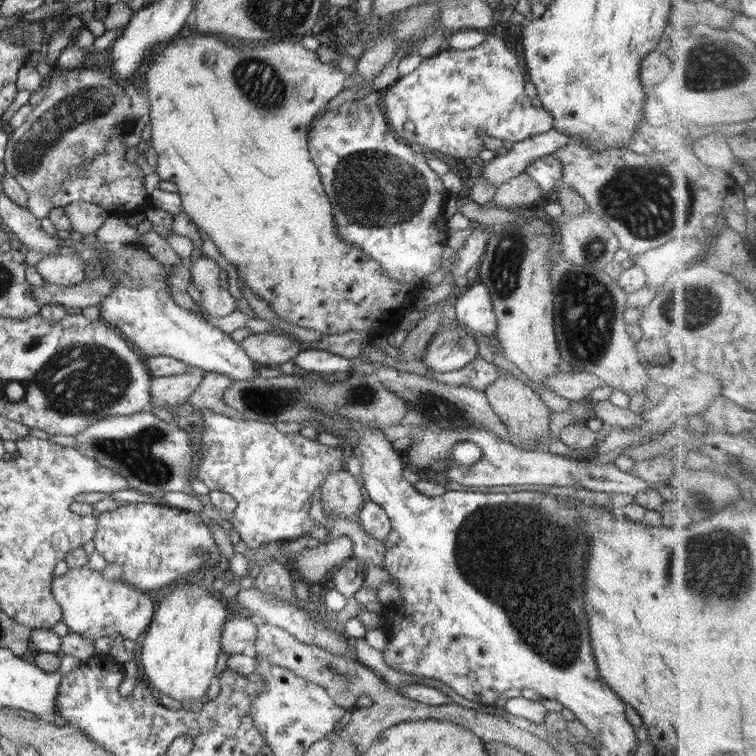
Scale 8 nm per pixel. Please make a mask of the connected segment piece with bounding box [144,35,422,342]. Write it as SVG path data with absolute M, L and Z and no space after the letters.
M192 36L192 38L176 38L164 43L158 51L146 61L146 88L150 100L151 147L158 155L156 172L161 180L173 182L177 186L177 193L181 198L183 210L191 221L202 228L206 238L210 238L217 246L222 256L236 266L240 281L242 281L257 297L263 298L282 320L290 324L298 324L308 330L322 332L323 335L342 334L350 331L366 331L370 342L378 336L390 335L396 330L398 320L414 307L414 298L421 290L421 283L409 282L400 284L369 257L363 250L344 242L335 230L335 218L332 205L323 189L323 184L317 167L312 162L308 146L308 133L311 123L320 110L342 92L348 84L348 78L337 63L322 63L316 51L304 48L292 41L270 41L266 46L232 46L217 36Z

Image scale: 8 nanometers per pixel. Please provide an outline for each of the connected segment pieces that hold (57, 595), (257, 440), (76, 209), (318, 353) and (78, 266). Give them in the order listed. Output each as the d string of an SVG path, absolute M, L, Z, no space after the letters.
M70 568L67 573L52 579L51 591L54 600L63 612L61 621L68 626L70 633L82 635L92 645L96 638L122 636L125 640L136 641L147 632L152 622L154 607L148 593L136 590L121 579L104 579L102 571L82 568Z
M200 411L204 430L196 478L209 490L230 494L237 508L230 516L233 528L247 548L267 542L291 541L305 536L324 542L330 535L309 517L312 496L328 474L346 468L347 449L330 448L302 434L283 434L275 425L254 420L234 420L225 414Z
M72 202L63 207L71 222L71 228L80 234L94 234L109 217L110 213L91 202Z
M303 347L294 357L292 366L299 366L310 374L315 375L338 375L352 373L352 360L344 359L342 356L332 354L327 350Z
M57 254L40 259L35 267L43 282L58 286L72 286L85 279L84 259L77 254Z

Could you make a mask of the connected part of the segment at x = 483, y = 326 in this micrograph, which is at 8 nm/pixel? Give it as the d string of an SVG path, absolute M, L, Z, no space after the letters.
M475 282L460 298L454 299L457 321L468 330L494 338L497 318L488 287Z

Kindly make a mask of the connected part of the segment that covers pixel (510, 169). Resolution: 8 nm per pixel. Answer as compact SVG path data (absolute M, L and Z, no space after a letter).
M554 129L544 134L536 134L514 143L507 155L496 154L491 161L484 162L485 165L479 174L490 184L499 187L511 178L524 173L535 160L552 154L570 142L572 138Z

